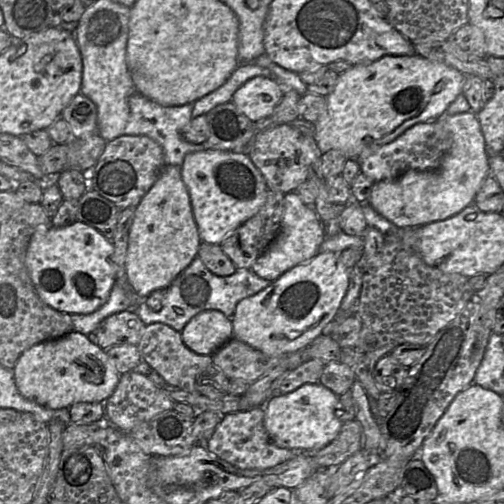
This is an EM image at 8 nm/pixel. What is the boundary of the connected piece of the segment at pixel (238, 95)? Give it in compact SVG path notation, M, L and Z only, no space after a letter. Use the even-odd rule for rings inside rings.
M256 76L238 88L231 101L255 123L269 117L283 95L284 87L275 79Z

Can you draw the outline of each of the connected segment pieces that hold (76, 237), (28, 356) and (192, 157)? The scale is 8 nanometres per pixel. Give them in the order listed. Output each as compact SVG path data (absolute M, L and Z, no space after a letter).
M76 221L66 227L39 226L31 236L25 264L39 298L70 314L89 314L108 299L115 283L114 245L95 228Z
M76 331L26 349L15 363L14 380L20 394L49 409L69 408L78 402L103 402L112 395L119 378L106 351Z
M215 149L189 153L181 166L200 240L220 245L225 237L253 217L264 205L268 187L245 151Z

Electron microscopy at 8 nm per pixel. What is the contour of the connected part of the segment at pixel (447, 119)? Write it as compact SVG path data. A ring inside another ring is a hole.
M476 114L446 115L438 118L447 126L452 145L441 166L436 170L409 170L394 180L374 182L367 199L372 208L396 227L420 227L445 220L474 202L474 197L490 174L489 156Z

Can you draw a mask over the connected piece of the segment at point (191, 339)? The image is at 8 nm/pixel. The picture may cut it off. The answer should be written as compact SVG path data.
M215 309L204 310L192 317L180 333L191 351L212 355L233 337L231 318Z

